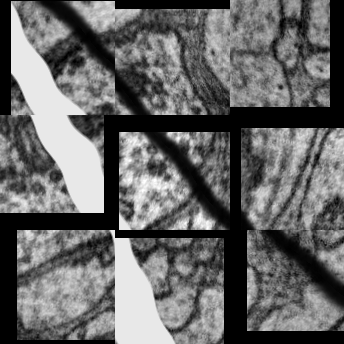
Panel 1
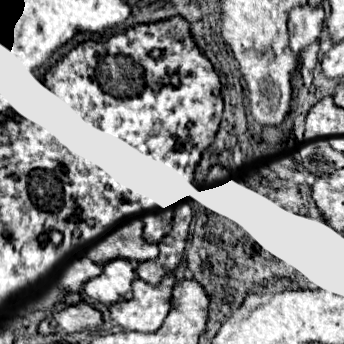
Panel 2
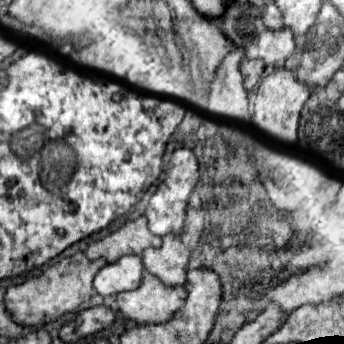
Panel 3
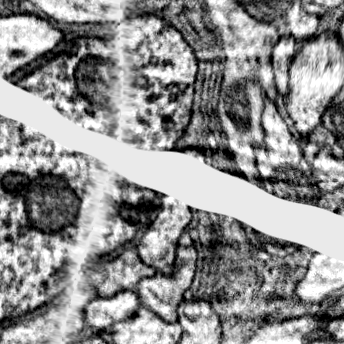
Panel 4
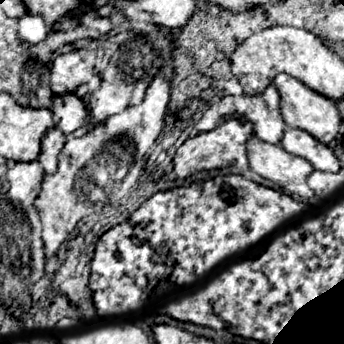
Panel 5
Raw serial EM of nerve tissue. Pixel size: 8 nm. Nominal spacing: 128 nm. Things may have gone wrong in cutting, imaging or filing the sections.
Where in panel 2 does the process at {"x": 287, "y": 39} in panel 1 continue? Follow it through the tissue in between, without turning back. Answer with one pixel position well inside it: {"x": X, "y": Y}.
{"x": 309, "y": 58}

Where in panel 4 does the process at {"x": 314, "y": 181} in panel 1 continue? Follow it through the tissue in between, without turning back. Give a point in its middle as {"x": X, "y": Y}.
{"x": 313, "y": 79}

